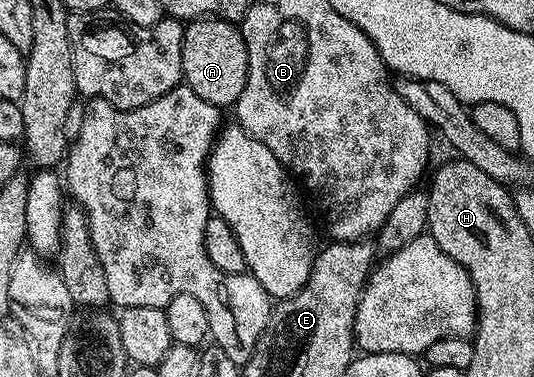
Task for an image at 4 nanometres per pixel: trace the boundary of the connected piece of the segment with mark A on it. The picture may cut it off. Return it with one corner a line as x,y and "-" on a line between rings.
204,17
190,20
183,28
181,41
183,83
209,105
234,108
247,84
249,57
243,32
232,20

